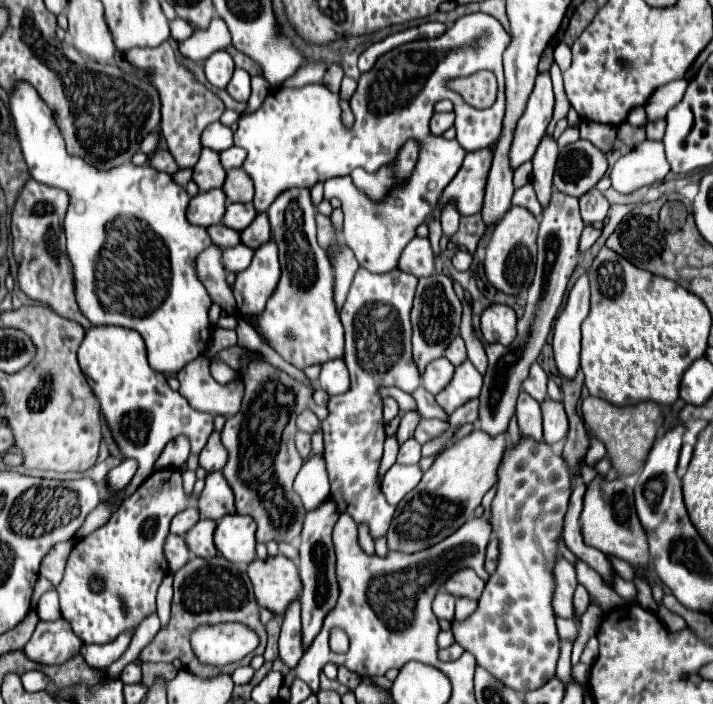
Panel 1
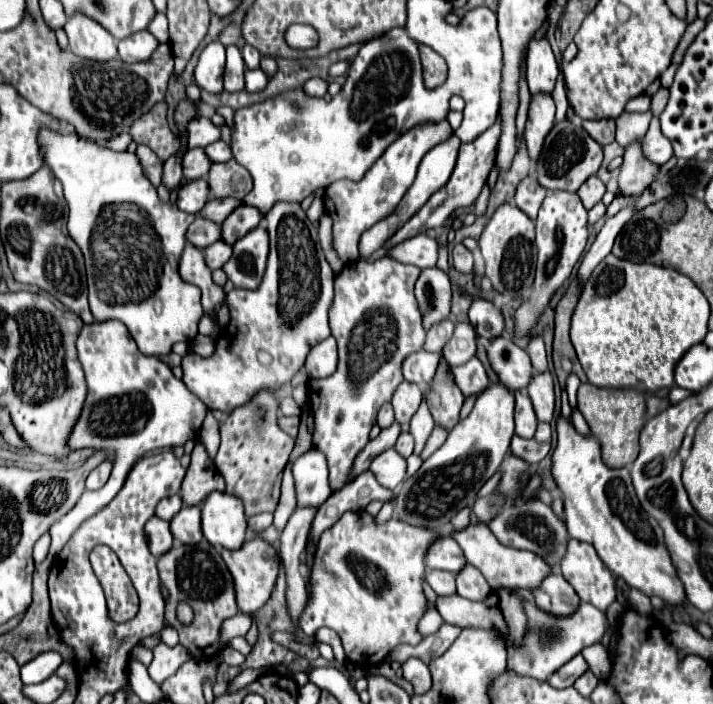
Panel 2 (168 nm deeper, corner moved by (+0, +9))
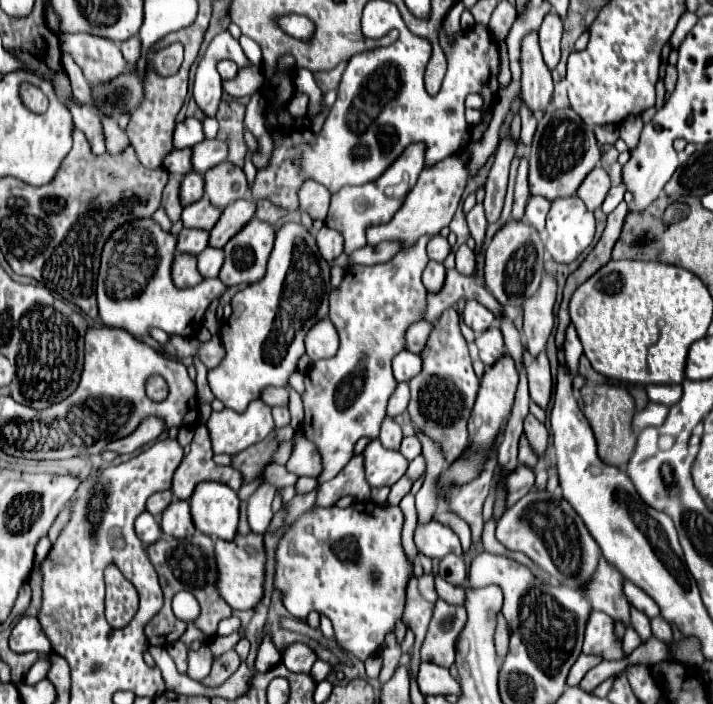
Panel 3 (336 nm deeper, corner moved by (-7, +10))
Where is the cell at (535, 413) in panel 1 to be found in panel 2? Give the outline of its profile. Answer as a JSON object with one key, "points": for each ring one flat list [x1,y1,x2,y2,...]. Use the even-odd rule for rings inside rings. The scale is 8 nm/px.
{"points":[[515,395,515,433,523,439,531,439,537,429,535,411,531,407,531,399,527,395]]}

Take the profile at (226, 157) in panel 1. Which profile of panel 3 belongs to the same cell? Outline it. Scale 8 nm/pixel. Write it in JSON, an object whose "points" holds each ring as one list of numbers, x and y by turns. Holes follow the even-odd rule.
{"points":[[218,138,204,140,202,144,196,144,192,150,194,150,194,170,196,172,206,172,212,166,228,158,228,144]]}

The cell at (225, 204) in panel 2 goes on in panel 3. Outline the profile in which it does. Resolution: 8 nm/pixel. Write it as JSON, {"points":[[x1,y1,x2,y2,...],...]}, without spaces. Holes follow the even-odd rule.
{"points":[[204,196,202,200,184,208,182,222,186,228,212,230,214,222,218,222,218,214,222,214,222,212,216,206,210,206,210,202,206,202,206,196]]}

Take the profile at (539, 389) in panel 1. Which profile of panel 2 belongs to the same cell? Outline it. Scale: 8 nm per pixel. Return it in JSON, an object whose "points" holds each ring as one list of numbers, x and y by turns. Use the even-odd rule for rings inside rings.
{"points":[[497,337,485,349,491,369,509,389,527,387,533,375,533,367,527,359,527,353,521,347,513,345,505,337]]}

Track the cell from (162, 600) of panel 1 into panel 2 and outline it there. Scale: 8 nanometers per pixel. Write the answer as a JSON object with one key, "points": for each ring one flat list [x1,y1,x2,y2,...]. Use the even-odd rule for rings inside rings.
{"points":[[165,643,157,645,153,649,153,661,149,665,149,677,155,683,163,683,167,677,171,677,173,673,177,673,177,669,191,659,189,651,183,645,175,645,175,647,167,647]]}

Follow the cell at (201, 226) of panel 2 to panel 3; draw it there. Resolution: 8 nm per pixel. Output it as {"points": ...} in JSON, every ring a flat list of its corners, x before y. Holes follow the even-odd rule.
{"points":[[182,228,178,234,178,252,188,252,188,254,200,254,206,248,206,238,208,230,186,230]]}

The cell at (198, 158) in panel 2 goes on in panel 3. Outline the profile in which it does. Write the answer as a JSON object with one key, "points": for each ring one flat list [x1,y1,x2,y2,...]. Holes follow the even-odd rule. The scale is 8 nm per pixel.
{"points":[[184,148,184,150,172,150,166,160,164,160,164,168,170,174,178,174,178,176,186,176,190,174,192,168,192,150]]}

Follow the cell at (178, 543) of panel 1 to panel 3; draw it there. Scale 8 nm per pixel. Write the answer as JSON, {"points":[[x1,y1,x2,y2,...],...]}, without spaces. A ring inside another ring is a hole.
{"points":[[144,512,138,520,136,520,136,534,142,542,146,542,148,546,152,542,158,542,162,538,162,528,160,528,160,522,150,514,150,512]]}

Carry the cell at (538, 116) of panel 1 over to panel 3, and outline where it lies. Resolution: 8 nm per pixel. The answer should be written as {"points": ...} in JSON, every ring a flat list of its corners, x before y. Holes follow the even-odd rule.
{"points":[[546,14,540,30,538,30,538,38,540,38,540,50,544,56,544,62,550,70,554,70,560,62,560,40,562,40,562,20,558,18,558,14]]}

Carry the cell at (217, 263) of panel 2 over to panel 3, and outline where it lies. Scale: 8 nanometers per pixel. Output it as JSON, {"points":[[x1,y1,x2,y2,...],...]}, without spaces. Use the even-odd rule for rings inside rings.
{"points":[[208,246,204,252,198,254,198,270,204,278,218,278,222,262,224,262,224,250,222,248,214,250,212,246]]}

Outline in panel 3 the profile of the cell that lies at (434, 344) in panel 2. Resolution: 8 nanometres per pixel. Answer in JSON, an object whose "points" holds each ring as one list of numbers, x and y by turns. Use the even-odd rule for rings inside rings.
{"points":[[416,322,414,326,408,328,406,332,406,346,410,352,414,354,422,354,424,346,426,346,426,338,430,338,430,330,434,330,434,324,432,322]]}

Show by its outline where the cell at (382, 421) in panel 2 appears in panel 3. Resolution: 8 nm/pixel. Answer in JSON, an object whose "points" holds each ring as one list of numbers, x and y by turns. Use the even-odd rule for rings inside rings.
{"points":[[390,416,384,418,382,422,382,428,380,428,380,436,378,440,386,446,386,448,392,448,392,450,398,450,400,446,400,440,402,440,402,428,398,426,398,422]]}

